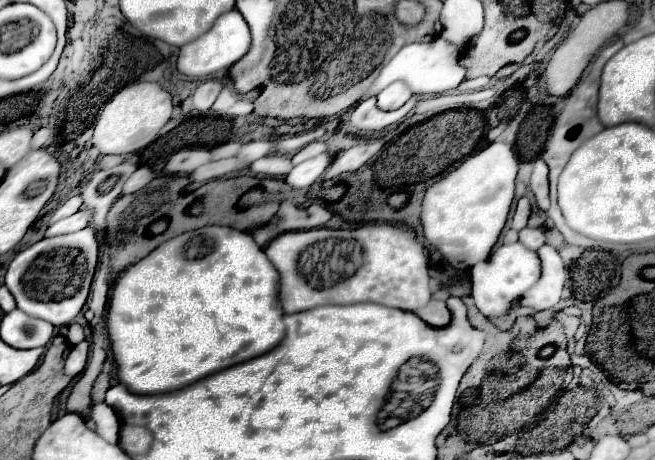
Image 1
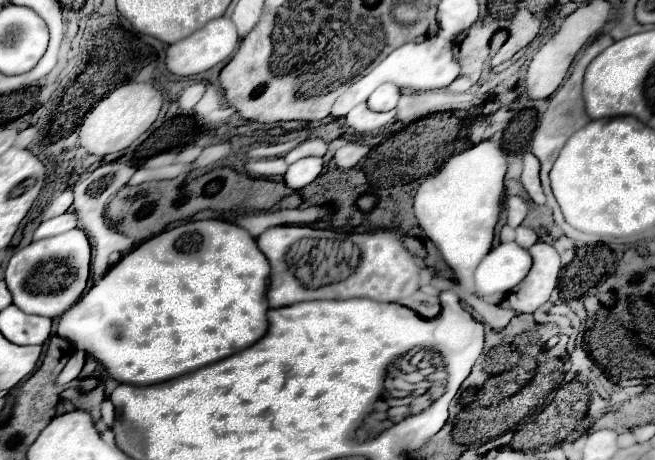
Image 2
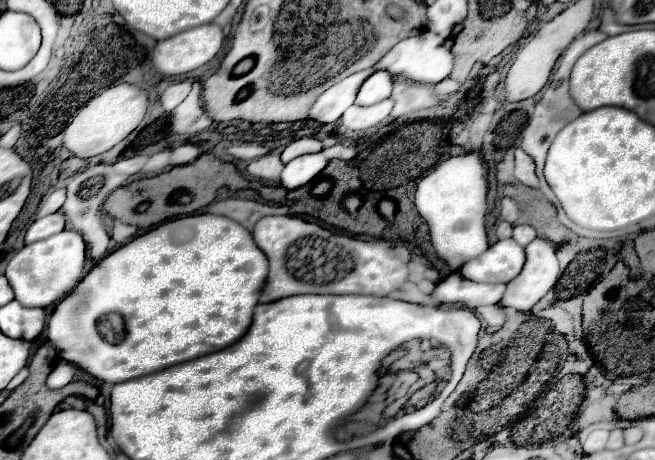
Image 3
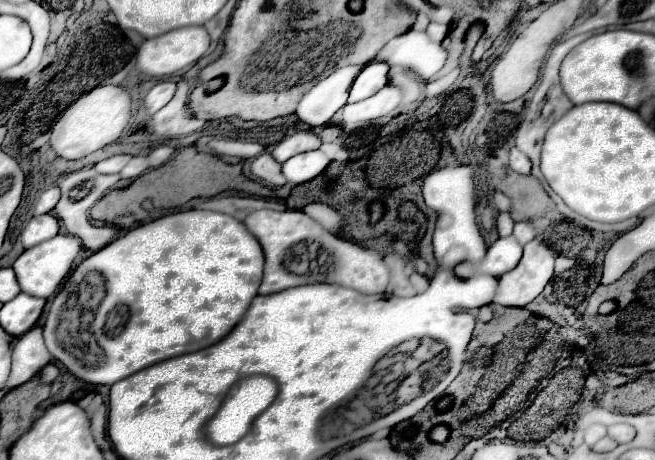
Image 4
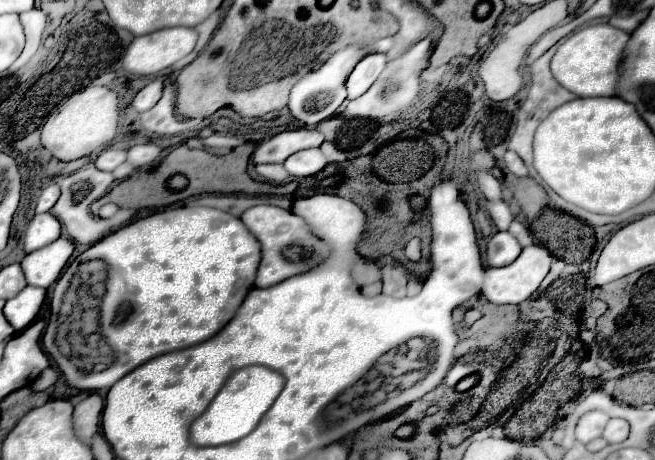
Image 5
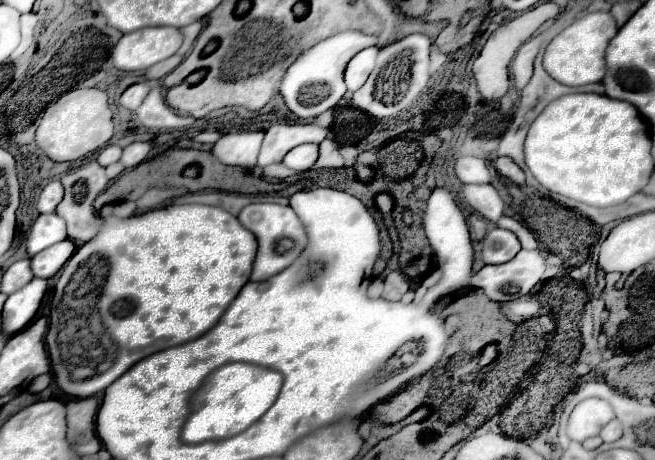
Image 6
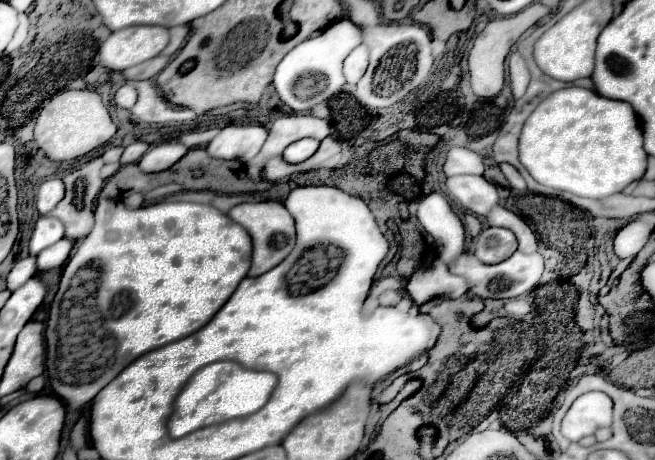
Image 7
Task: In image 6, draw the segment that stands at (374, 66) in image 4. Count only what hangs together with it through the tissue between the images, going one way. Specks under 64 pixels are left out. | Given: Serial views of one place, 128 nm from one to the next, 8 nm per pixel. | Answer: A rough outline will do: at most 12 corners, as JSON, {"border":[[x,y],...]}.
{"border":[[376,46],[364,48],[346,66],[350,92],[362,86],[376,64]]}

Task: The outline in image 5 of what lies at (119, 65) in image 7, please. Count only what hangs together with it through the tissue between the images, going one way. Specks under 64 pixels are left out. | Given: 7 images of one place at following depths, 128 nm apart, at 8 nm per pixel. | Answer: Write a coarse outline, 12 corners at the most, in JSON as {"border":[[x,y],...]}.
{"border":[[162,28],[136,36],[120,64],[158,74],[194,50],[196,30]]}

